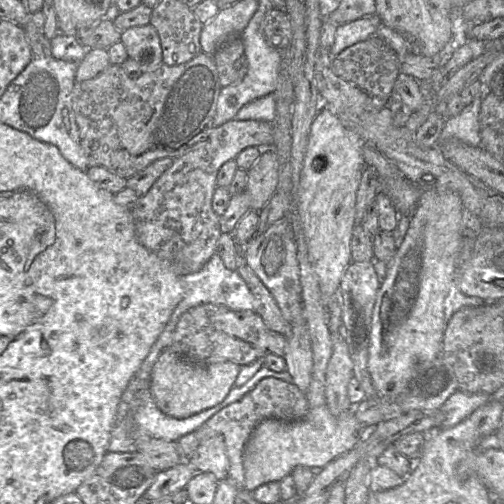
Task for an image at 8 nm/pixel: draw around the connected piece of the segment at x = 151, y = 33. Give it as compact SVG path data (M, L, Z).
M151 24L125 30L120 41L128 57L138 63L142 73L154 71L163 63L160 38Z

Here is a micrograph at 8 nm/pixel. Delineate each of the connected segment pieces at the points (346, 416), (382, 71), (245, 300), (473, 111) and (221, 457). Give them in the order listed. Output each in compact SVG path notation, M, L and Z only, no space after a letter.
M322 405L310 408L307 414L297 421L265 419L255 427L244 448L244 488L253 492L256 488L268 482L280 482L285 476L290 475L297 466L304 466L313 471L321 470L332 460L352 450L371 429L363 426L357 420L353 407L337 416L334 416L326 405Z
M374 35L337 55L333 60L333 71L346 82L358 87L373 99L389 104L394 99L395 83L401 74L399 56L381 37Z
M217 252L198 272L182 275L181 284L184 288L184 295L182 300L175 307L161 337L154 345L151 355L149 356L145 364L140 367L134 377L151 380L151 373L155 362L157 361L160 354L165 349L169 348L172 342L174 331L176 329L176 325L180 317L191 307L200 304L211 303L215 305L225 306L233 311L255 311L255 298L249 290L248 286L246 285L245 281L242 279L237 271L229 270L225 267L222 259Z
M477 97L470 105L464 106L460 114L446 119L436 148L439 149L442 143L450 139L459 140L473 147L481 146L479 115L482 101L483 97Z
M215 435L206 439L189 459L184 460L196 473L213 473L218 481L228 477L229 460L222 435Z

